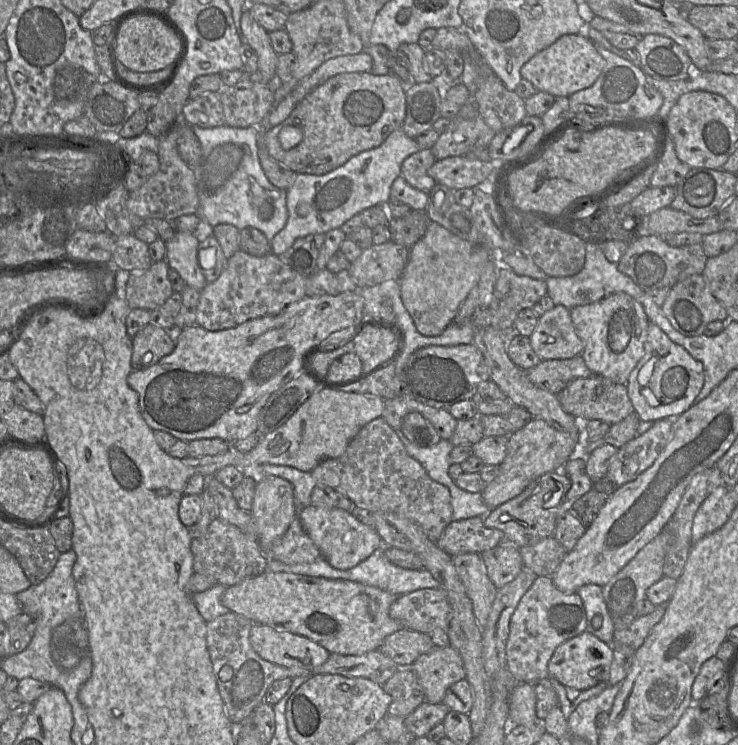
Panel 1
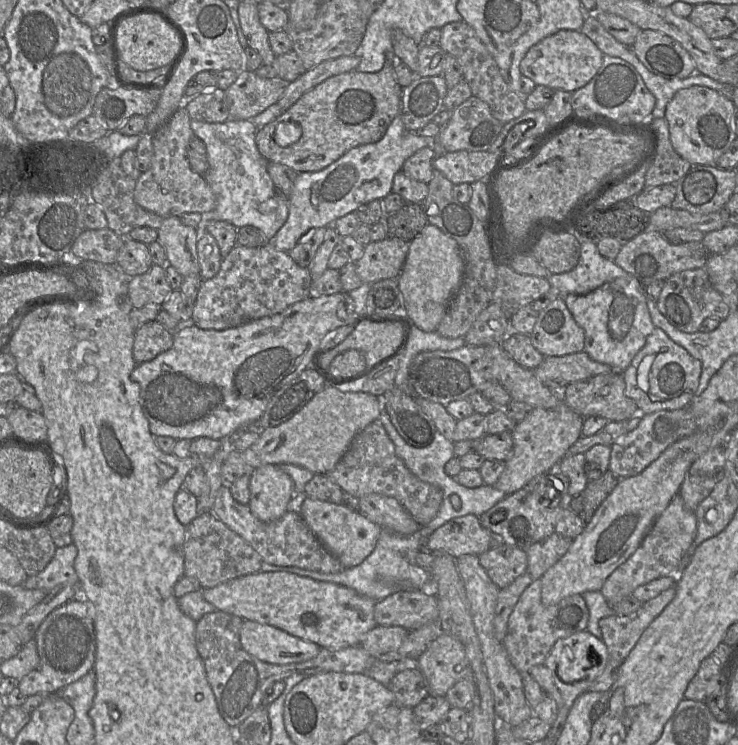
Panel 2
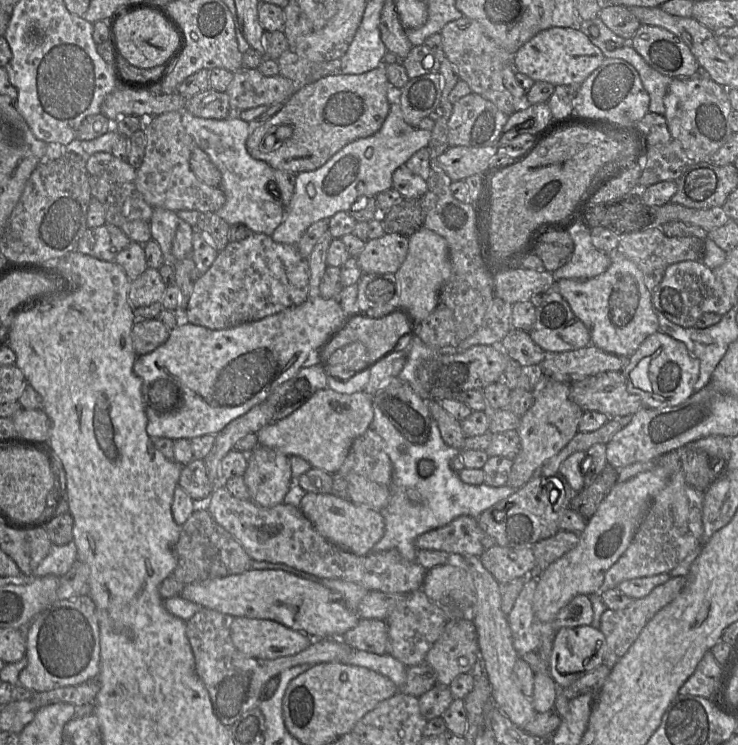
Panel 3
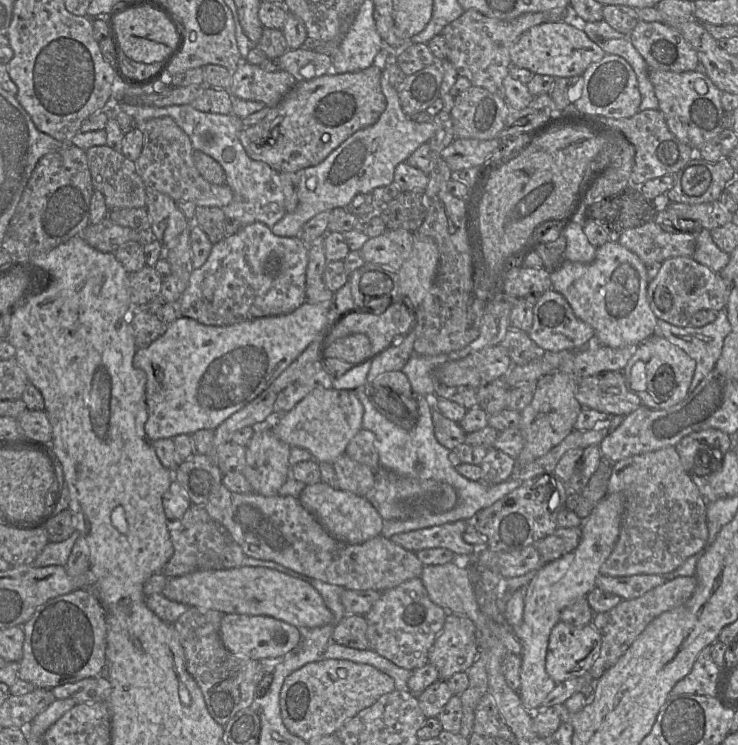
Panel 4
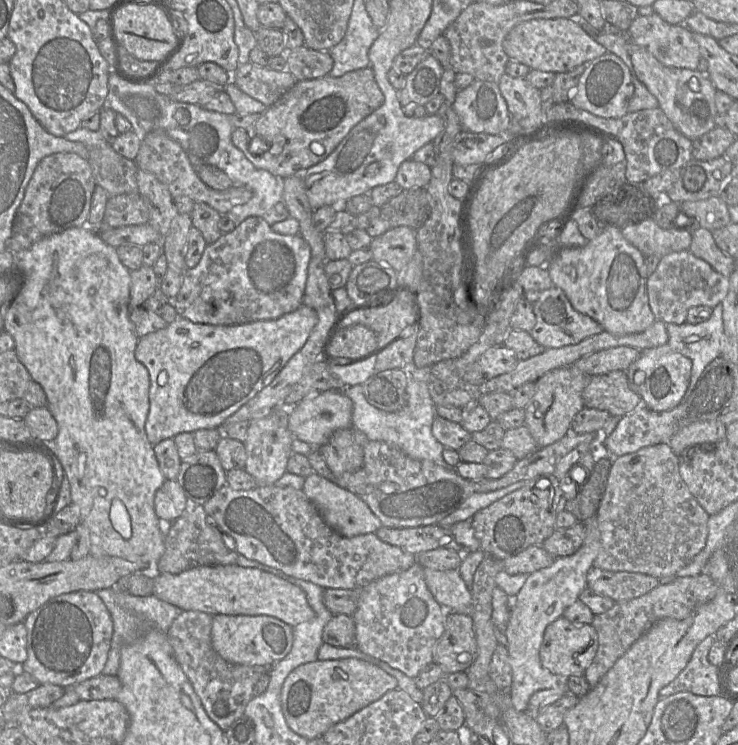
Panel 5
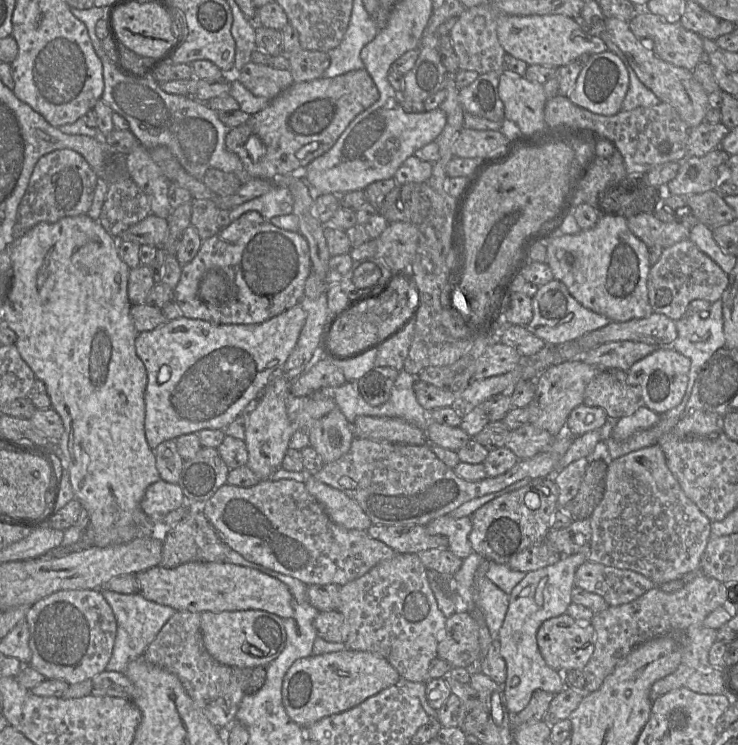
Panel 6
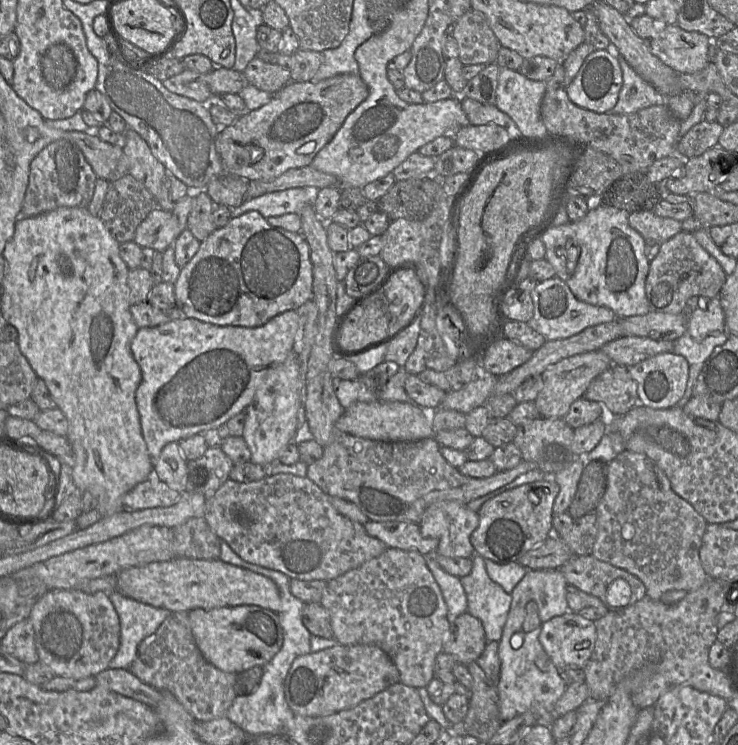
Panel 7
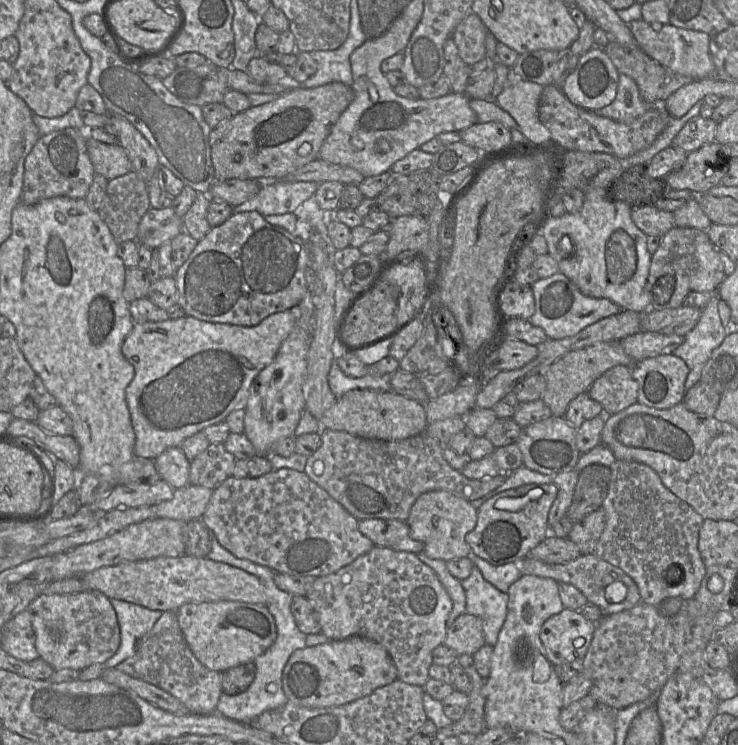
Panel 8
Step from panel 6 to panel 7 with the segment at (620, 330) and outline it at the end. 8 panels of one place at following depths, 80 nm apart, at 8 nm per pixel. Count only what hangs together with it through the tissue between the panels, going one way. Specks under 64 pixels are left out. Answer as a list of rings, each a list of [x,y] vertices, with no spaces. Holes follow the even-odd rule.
[[[649,311],[645,315],[636,315],[621,319],[621,337],[640,336],[654,340],[675,342],[687,327],[687,315]]]

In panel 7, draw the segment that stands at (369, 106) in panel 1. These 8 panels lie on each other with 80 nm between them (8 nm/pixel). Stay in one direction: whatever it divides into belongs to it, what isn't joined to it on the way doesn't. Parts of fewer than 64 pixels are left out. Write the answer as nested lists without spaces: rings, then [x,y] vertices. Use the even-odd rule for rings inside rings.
[[[340,74],[332,78],[328,78],[319,82],[306,81],[306,82],[289,82],[280,91],[273,94],[271,101],[262,107],[252,110],[245,111],[233,124],[226,127],[219,127],[220,132],[218,133],[215,146],[216,151],[220,156],[223,173],[228,175],[233,175],[245,179],[247,181],[253,180],[271,180],[274,179],[289,169],[300,168],[304,166],[309,166],[313,161],[316,154],[334,137],[337,131],[343,125],[347,116],[359,105],[361,104],[369,95],[368,86],[361,79],[361,77],[355,74]]]

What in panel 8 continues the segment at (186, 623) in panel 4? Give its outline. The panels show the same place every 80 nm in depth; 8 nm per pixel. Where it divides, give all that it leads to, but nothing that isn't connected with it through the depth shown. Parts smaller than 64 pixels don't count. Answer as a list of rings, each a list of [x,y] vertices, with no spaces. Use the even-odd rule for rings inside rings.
[[[164,611],[152,630],[139,643],[135,654],[115,668],[167,691],[184,704],[189,714],[215,713],[223,693],[222,672],[206,668],[195,657],[183,636],[176,611]]]

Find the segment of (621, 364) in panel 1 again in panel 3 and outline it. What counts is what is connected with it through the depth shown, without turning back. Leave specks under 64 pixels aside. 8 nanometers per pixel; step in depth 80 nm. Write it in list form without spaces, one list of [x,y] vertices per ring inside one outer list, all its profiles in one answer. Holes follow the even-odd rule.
[[[618,250],[608,255],[611,264],[604,273],[587,280],[564,278],[555,281],[554,289],[587,327],[592,345],[607,353],[629,358],[648,336],[659,331],[659,322],[641,270]]]

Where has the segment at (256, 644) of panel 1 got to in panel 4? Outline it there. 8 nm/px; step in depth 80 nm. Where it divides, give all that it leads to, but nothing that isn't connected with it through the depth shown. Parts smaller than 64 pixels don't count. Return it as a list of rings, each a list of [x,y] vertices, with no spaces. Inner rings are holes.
[[[224,614],[221,620],[220,638],[223,645],[237,656],[266,659],[281,657],[292,652],[301,642],[301,631],[296,626],[270,616]]]

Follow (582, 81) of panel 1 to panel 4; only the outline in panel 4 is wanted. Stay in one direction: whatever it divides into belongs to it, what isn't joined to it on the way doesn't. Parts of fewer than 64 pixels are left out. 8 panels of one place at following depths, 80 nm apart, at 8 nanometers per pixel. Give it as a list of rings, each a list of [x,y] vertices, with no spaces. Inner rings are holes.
[[[570,10],[570,21],[545,22],[524,32],[510,49],[512,64],[534,74],[557,77],[581,76],[592,64],[605,56],[604,50],[593,42],[584,30],[576,26]]]

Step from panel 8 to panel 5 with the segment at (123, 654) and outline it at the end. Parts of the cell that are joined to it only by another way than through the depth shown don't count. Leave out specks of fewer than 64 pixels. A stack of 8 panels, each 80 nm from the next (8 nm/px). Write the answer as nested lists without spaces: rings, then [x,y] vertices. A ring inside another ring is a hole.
[[[105,588],[95,592],[105,604],[113,621],[110,650],[102,670],[104,675],[117,675],[120,666],[120,652],[124,645],[134,642],[150,628],[166,633],[173,620],[183,611],[173,604],[158,599],[154,595],[134,596],[117,588]]]

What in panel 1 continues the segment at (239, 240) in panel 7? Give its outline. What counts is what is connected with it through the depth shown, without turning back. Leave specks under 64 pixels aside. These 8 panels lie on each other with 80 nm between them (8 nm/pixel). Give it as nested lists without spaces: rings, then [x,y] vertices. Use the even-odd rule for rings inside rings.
[[[238,250],[227,259],[220,276],[200,291],[196,324],[209,331],[234,328],[248,320],[278,315],[288,305],[306,296],[307,277],[284,264],[272,252],[252,256]]]

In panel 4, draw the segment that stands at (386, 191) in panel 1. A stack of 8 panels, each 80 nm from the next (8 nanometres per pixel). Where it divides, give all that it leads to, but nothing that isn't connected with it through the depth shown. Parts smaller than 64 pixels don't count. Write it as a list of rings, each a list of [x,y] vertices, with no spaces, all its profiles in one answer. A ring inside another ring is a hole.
[[[383,52],[378,63],[382,69],[381,89],[386,98],[386,109],[376,123],[356,131],[320,164],[297,173],[300,180],[297,208],[294,212],[286,212],[285,216],[270,228],[274,235],[297,237],[304,224],[315,215],[345,208],[357,194],[371,194],[376,188],[390,185],[394,181],[396,166],[405,162],[418,147],[427,143],[434,135],[433,120],[418,123],[403,112],[399,91],[388,81]]]

